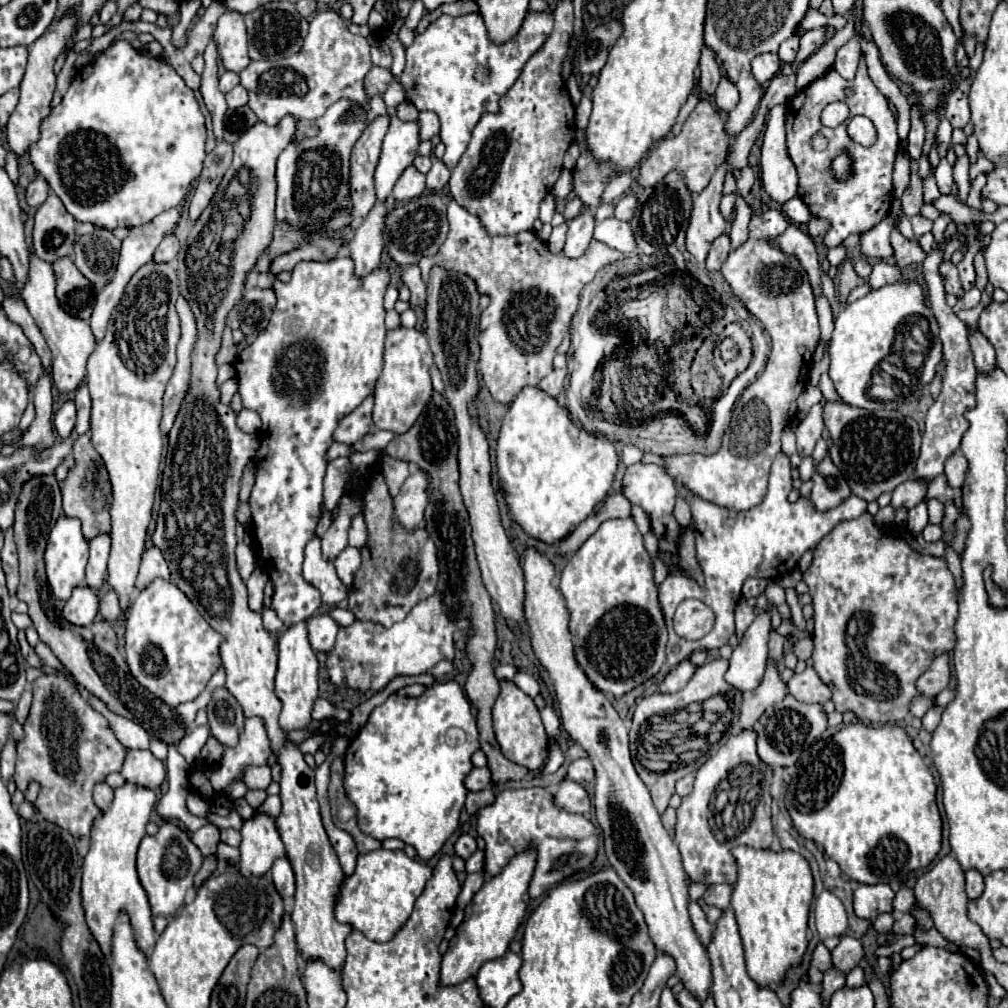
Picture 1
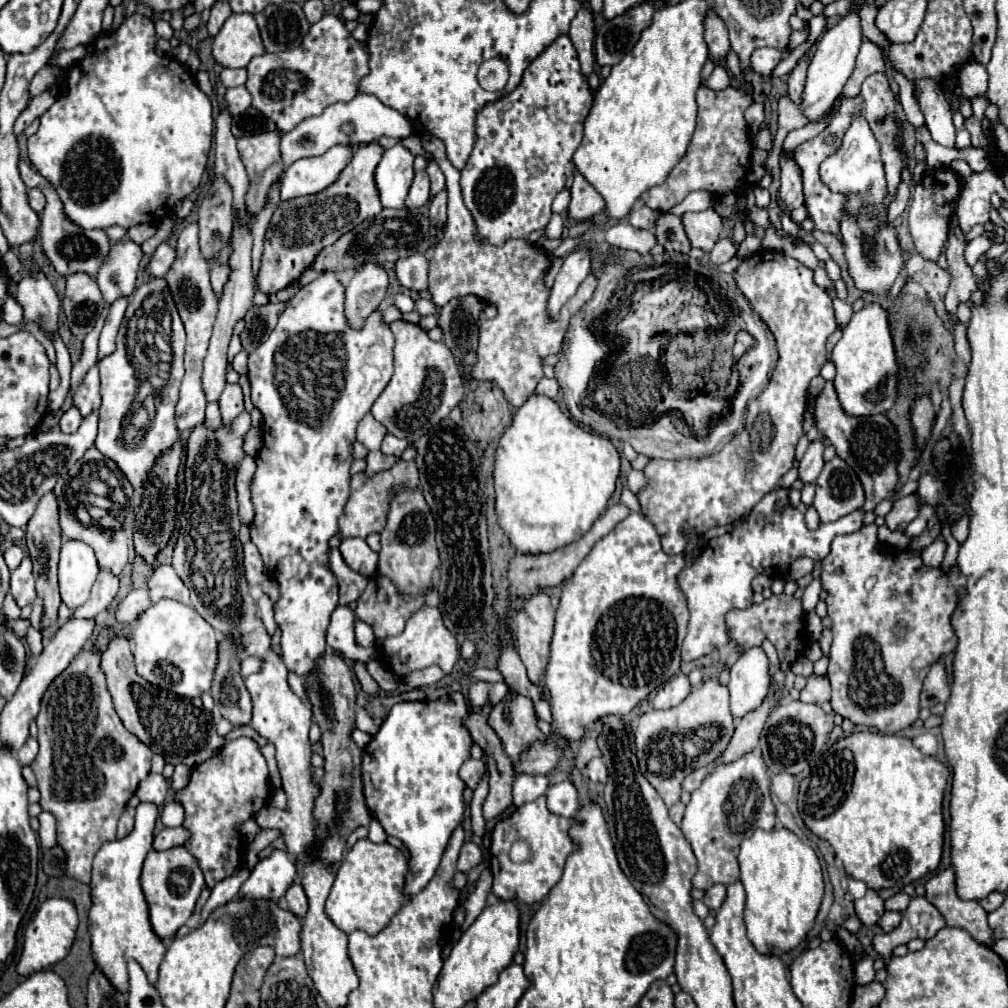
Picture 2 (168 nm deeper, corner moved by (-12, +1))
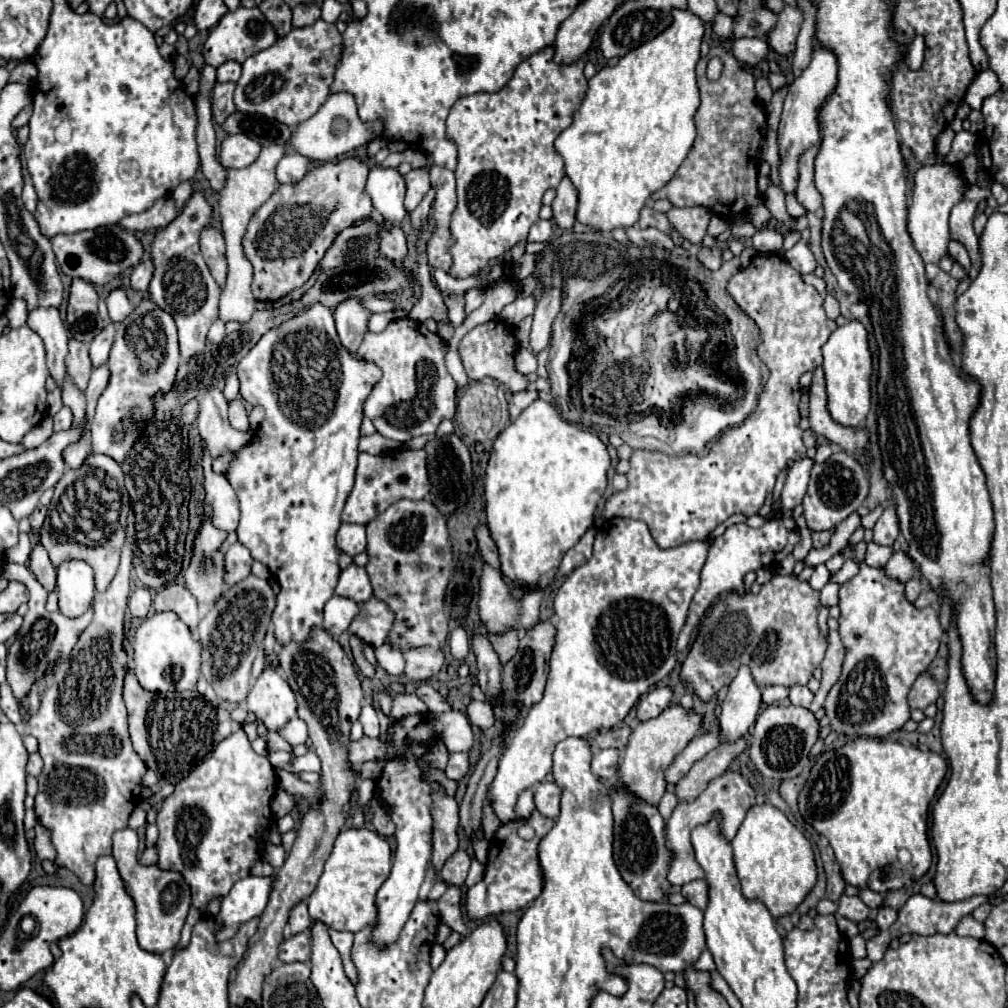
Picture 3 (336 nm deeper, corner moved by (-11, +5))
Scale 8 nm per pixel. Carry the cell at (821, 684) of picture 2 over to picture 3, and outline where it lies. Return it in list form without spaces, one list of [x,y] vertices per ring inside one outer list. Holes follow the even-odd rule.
[[[793,686],[789,690],[789,700],[795,706],[805,706],[807,708],[811,704],[811,700],[813,700],[813,692],[807,686]]]

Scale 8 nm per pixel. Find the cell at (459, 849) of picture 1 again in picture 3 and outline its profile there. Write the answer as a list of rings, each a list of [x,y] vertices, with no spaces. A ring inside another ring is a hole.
[[[457,850],[441,868],[441,878],[447,886],[463,886],[465,878],[467,878],[467,870],[469,870],[471,858],[467,856],[467,852]]]

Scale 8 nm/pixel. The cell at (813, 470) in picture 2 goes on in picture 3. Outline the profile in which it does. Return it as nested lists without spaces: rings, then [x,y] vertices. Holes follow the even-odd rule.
[[[803,458],[791,466],[783,492],[781,492],[781,514],[795,508],[797,504],[801,504],[801,500],[807,492],[811,466],[813,466],[813,460],[809,460],[809,458]]]

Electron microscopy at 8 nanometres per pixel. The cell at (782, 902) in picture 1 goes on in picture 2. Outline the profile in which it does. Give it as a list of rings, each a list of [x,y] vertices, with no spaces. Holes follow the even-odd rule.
[[[776,828],[772,832],[756,830],[748,840],[742,842],[738,862],[740,862],[740,880],[746,890],[744,922],[748,928],[748,938],[754,944],[754,948],[760,954],[784,954],[798,948],[812,930],[824,896],[824,878],[816,852],[786,828]]]

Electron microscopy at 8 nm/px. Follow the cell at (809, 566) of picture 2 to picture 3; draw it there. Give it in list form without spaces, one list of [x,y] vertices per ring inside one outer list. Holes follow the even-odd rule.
[[[808,527],[800,529],[800,534],[801,540],[792,552],[796,561],[804,560],[812,549],[812,539]]]

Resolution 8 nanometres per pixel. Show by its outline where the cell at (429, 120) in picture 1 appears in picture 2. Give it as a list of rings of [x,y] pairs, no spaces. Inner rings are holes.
[[[426,132],[418,134],[422,146],[434,154],[434,160],[440,164],[446,176],[448,188],[448,222],[446,232],[434,250],[434,258],[430,260],[430,288],[434,304],[442,306],[454,296],[476,294],[478,298],[494,304],[498,308],[496,318],[484,320],[480,326],[480,344],[478,344],[478,364],[468,370],[468,374],[476,380],[496,382],[506,400],[520,408],[528,396],[534,394],[538,382],[544,378],[542,360],[550,354],[562,350],[562,342],[568,330],[570,318],[592,298],[598,278],[590,272],[588,278],[578,286],[578,292],[566,302],[558,316],[550,316],[548,312],[548,294],[546,272],[552,264],[552,256],[532,244],[526,238],[508,240],[502,246],[492,246],[486,240],[478,240],[476,222],[464,206],[460,192],[460,172],[446,160],[444,142]]]

